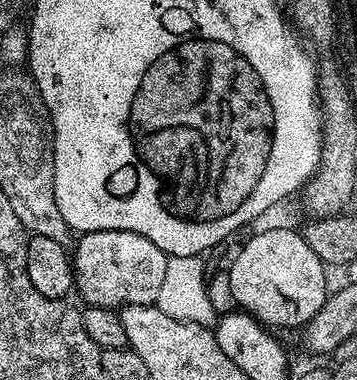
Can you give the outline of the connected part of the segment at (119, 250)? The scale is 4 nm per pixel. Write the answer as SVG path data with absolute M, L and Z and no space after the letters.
M88 231L81 236L78 248L73 248L72 262L77 294L86 298L92 307L113 307L121 309L128 305L148 307L157 304L160 297L160 285L164 282L164 269L168 256L148 237L131 231Z

